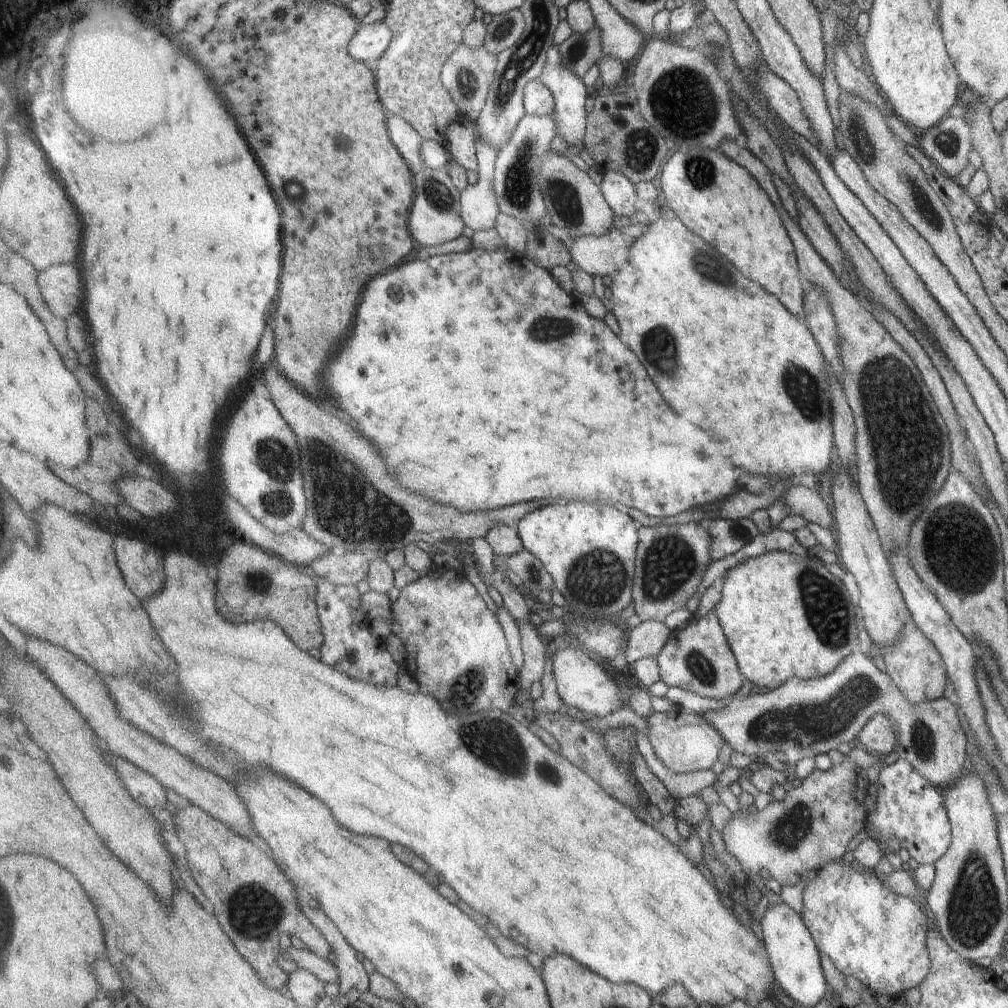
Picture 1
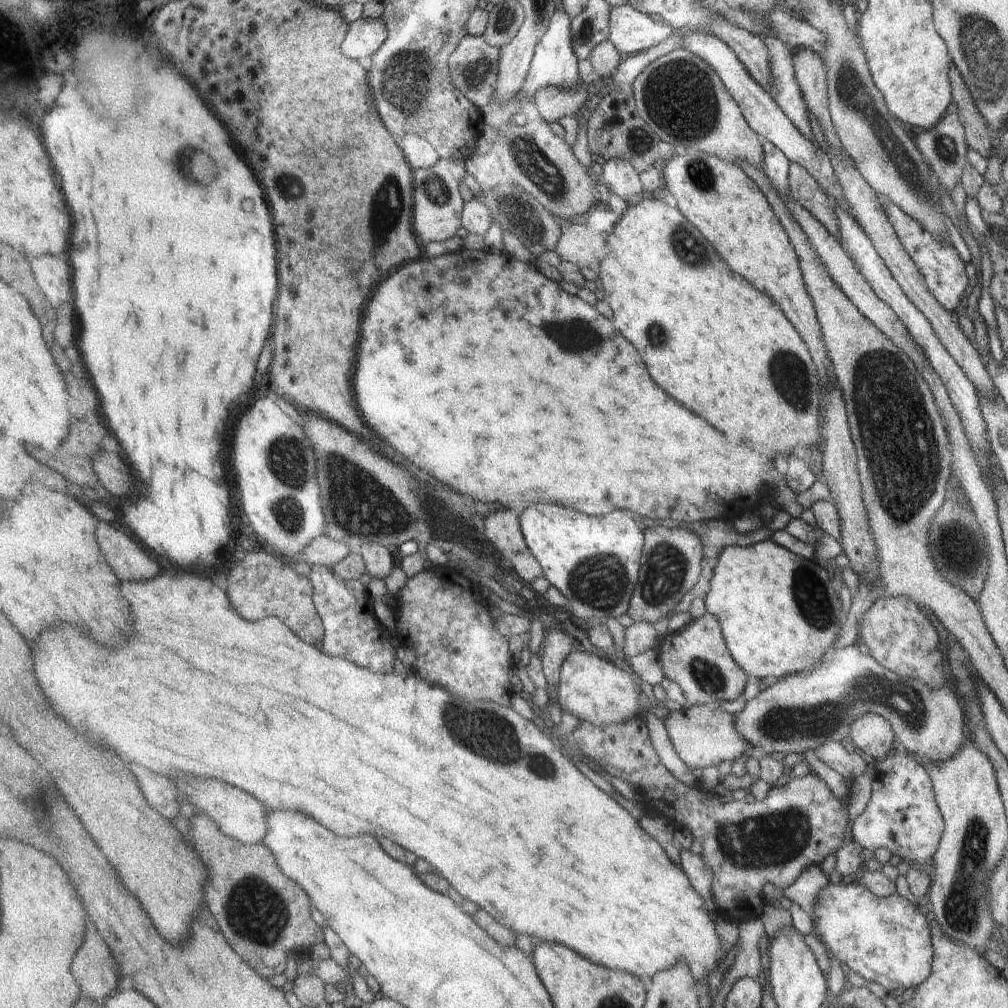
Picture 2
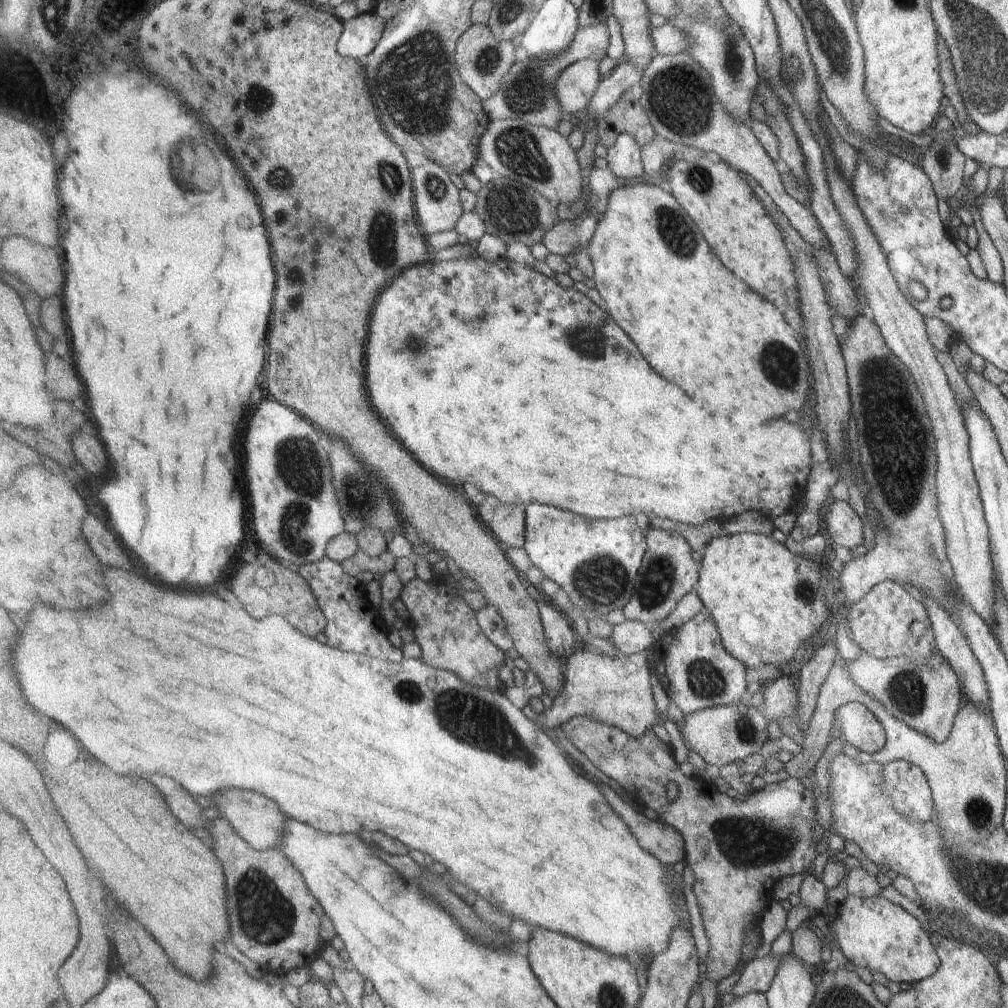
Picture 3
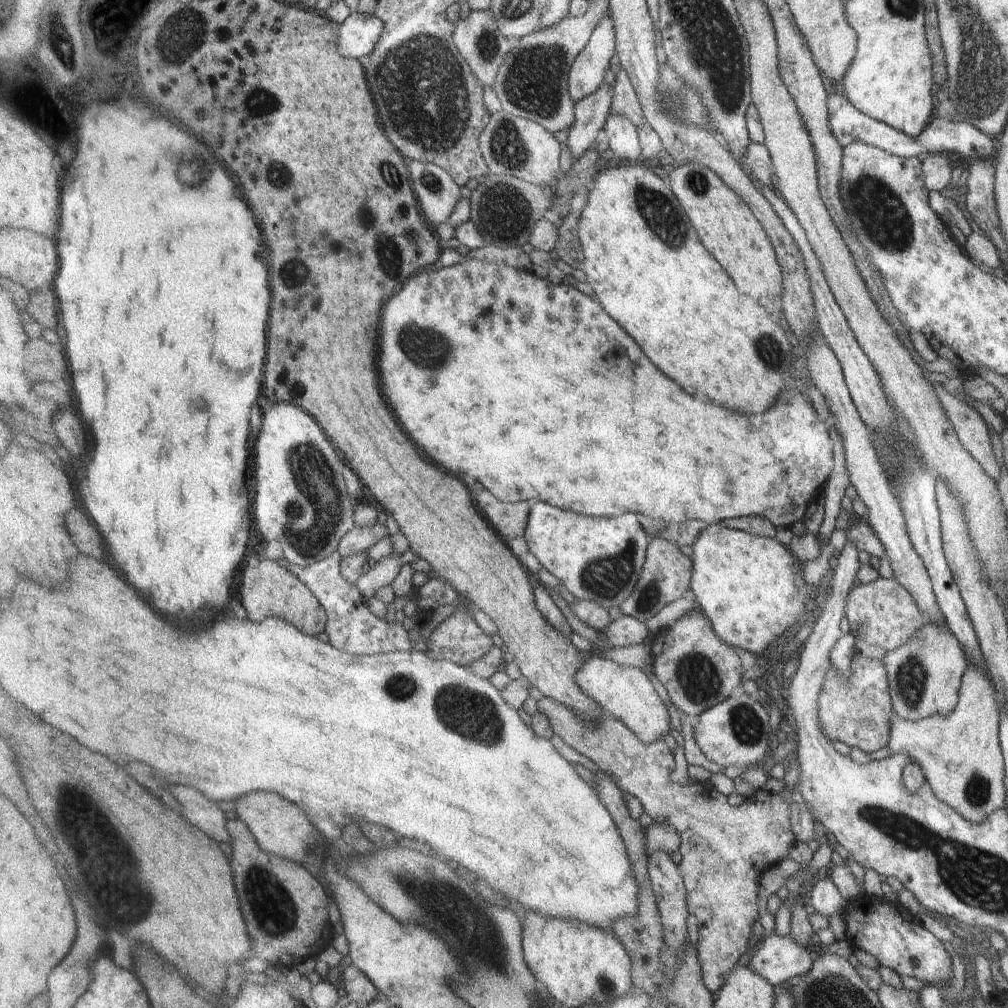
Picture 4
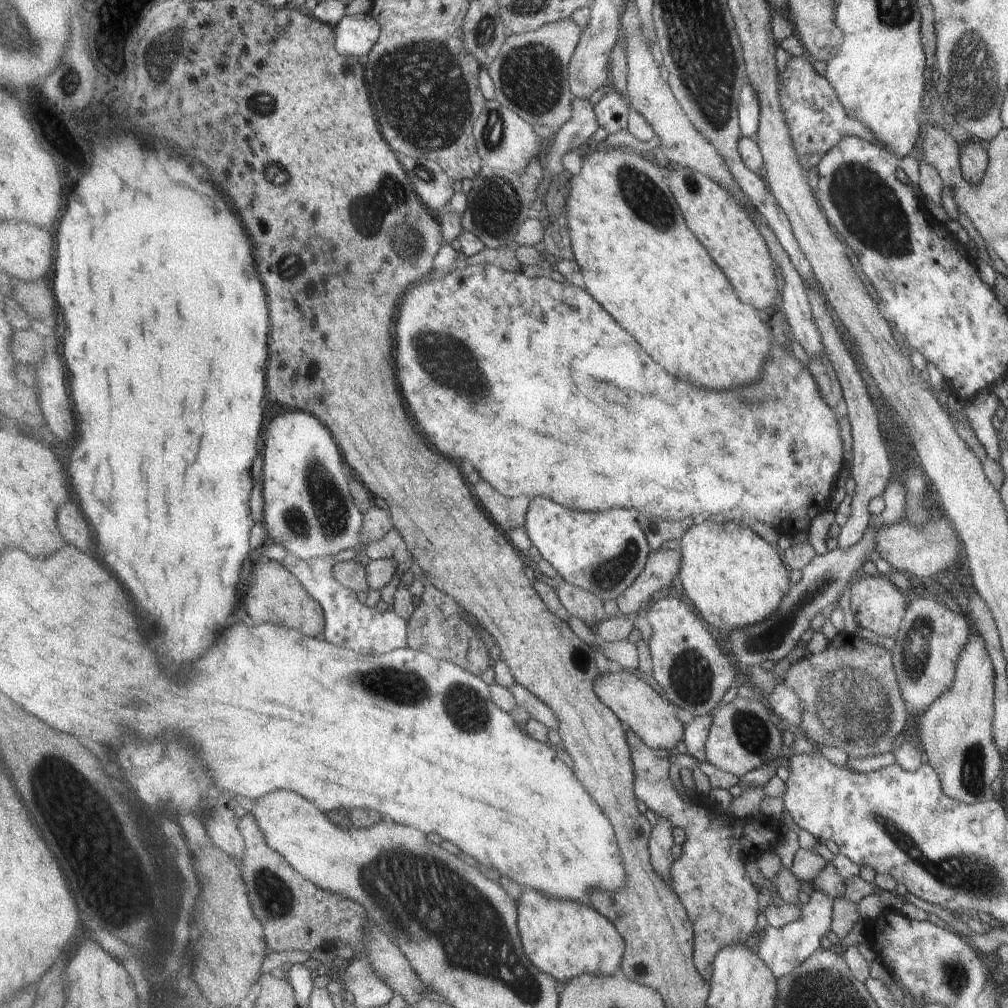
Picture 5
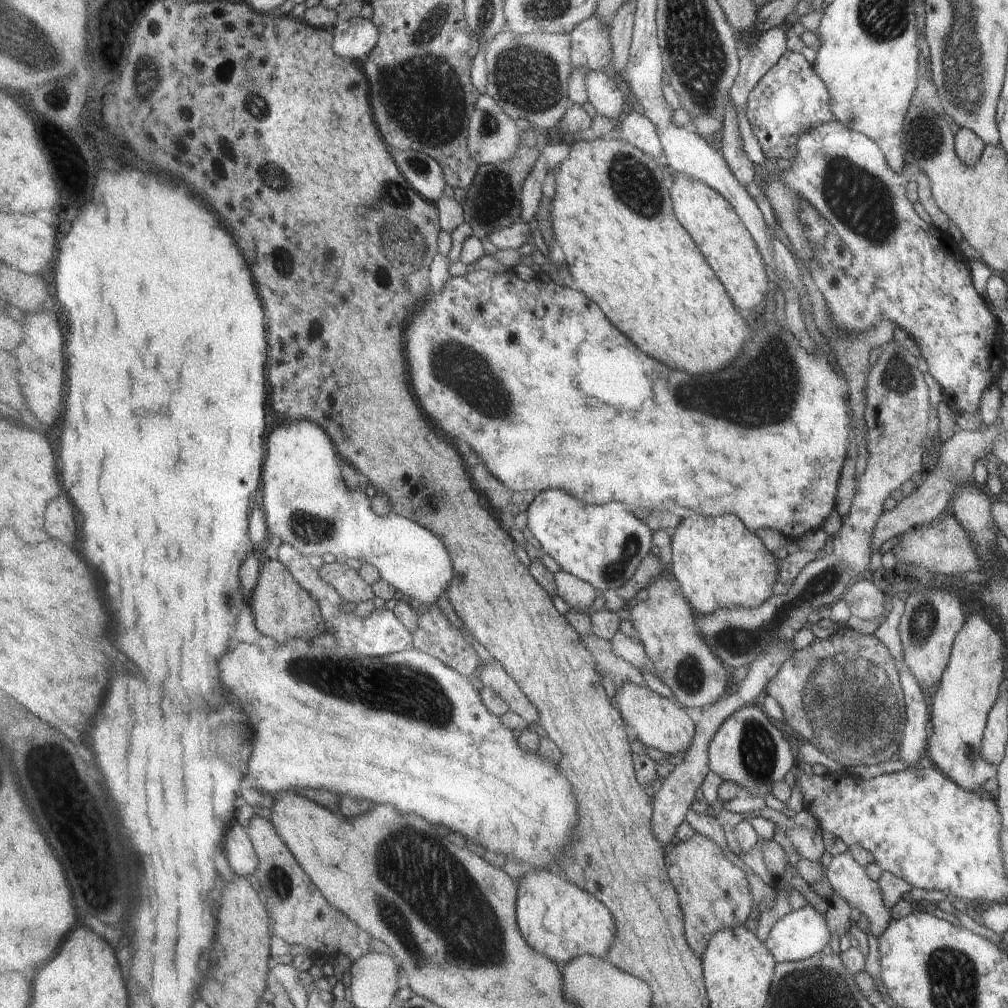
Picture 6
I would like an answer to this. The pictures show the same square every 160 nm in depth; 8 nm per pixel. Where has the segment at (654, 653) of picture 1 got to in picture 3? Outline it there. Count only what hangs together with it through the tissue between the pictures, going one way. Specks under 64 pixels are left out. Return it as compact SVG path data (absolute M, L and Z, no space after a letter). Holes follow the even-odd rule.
M625 620L614 626L611 642L620 655L636 655L651 651L655 640L651 638L650 626L641 621Z

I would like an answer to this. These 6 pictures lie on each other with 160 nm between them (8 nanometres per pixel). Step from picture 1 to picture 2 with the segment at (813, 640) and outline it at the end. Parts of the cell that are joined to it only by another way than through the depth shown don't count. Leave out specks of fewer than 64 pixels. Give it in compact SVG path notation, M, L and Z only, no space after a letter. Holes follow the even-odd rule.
M769 539L753 543L748 547L728 546L723 551L723 554L718 558L717 566L710 580L711 589L705 595L706 607L708 612L716 616L717 620L720 621L725 640L728 643L733 658L737 661L737 664L741 665L741 668L744 669L748 676L754 676L754 678L757 678L763 684L764 680L767 680L768 677L781 678L801 672L801 670L807 671L816 665L827 651L832 649L831 646L835 644L835 640L839 636L840 623L844 620L846 612L841 607L838 590L831 578L830 572L817 564L813 564L811 560L801 558L801 556L785 550L782 546L773 544Z

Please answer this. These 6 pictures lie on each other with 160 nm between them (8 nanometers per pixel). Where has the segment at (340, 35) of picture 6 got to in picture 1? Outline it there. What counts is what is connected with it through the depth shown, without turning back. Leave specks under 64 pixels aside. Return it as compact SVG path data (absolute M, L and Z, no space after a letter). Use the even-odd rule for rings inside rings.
M384 21L359 25L349 50L356 61L373 65L387 52L392 40L393 33Z

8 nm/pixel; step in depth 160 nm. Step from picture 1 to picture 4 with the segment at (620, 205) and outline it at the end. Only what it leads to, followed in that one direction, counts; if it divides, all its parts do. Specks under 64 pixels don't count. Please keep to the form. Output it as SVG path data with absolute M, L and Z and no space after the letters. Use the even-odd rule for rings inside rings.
M611 112L604 128L609 138L609 155L627 162L643 159L638 129L625 115Z

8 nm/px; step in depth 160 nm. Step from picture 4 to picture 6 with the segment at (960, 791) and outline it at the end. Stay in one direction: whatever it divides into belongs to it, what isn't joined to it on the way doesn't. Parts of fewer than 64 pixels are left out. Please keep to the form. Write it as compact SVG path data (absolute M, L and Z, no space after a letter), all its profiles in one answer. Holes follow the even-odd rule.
M971 615L953 641L947 666L928 707L931 733L926 738L926 755L943 776L970 793L983 793L983 784L989 778L996 778L996 767L981 758L980 742L987 713L1002 682L1001 650L1002 638L991 628L989 621Z

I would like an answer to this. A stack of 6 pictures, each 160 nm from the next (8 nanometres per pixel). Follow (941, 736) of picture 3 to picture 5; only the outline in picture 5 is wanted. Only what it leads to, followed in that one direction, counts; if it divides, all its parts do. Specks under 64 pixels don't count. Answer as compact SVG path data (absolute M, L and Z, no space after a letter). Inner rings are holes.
M927 596L926 599L917 598L910 602L910 604L907 607L907 610L905 611L905 614L902 616L903 620L901 623L901 626L899 627L899 630L896 632L896 636L894 638L894 647L890 650L893 670L898 682L898 687L900 688L900 695L903 699L903 702L907 705L907 712L915 712L919 713L919 716L921 716L921 712L925 711L927 706L929 706L934 700L937 700L937 697L946 689L950 687L950 685L953 684L954 681L954 672L956 667L956 662L958 661L959 653L961 652L961 649L966 645L966 642L968 641L968 638L971 635L971 628L969 628L969 624L967 620L964 618L964 615L962 615L960 612L958 612L957 609L955 609L950 603L937 603L934 601L931 596Z

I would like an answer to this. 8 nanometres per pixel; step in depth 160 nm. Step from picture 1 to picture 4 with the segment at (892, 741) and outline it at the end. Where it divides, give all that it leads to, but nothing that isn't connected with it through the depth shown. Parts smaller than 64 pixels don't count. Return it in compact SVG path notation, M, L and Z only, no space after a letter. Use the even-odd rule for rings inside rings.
M855 651L849 658L847 676L839 676L831 664L827 666L825 678L821 682L821 690L817 694L817 724L819 724L821 734L824 734L829 742L842 742L847 748L857 748L865 753L885 748L889 740L889 718L892 713L889 682L883 660L870 659L861 655L861 652Z

